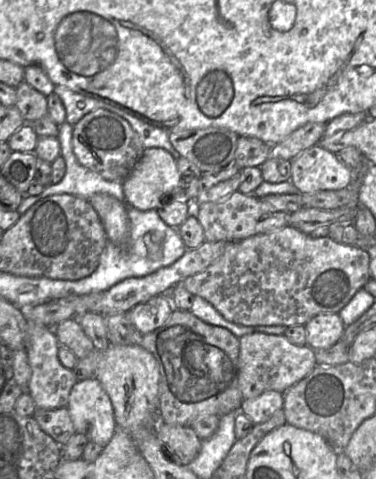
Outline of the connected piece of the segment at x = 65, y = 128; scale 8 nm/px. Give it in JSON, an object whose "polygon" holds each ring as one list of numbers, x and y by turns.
{"polygon":[[66,121,58,126,58,140,61,147,61,157,65,162,65,174,57,184,44,186,42,192,35,196,23,195,23,199,16,209,24,214,33,204,44,197,53,194,71,194,89,200,94,194,105,193,126,203,122,182,109,181,82,166,72,149,73,125]]}

